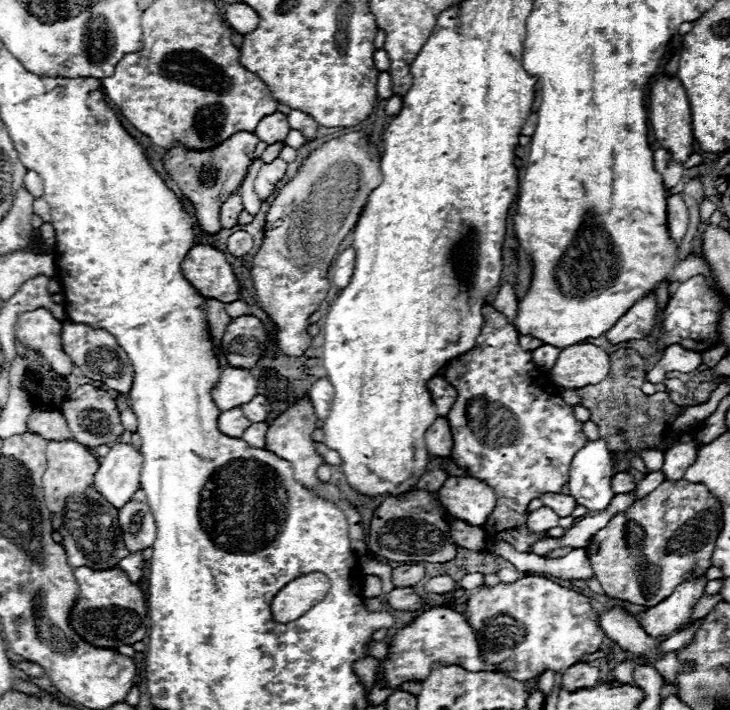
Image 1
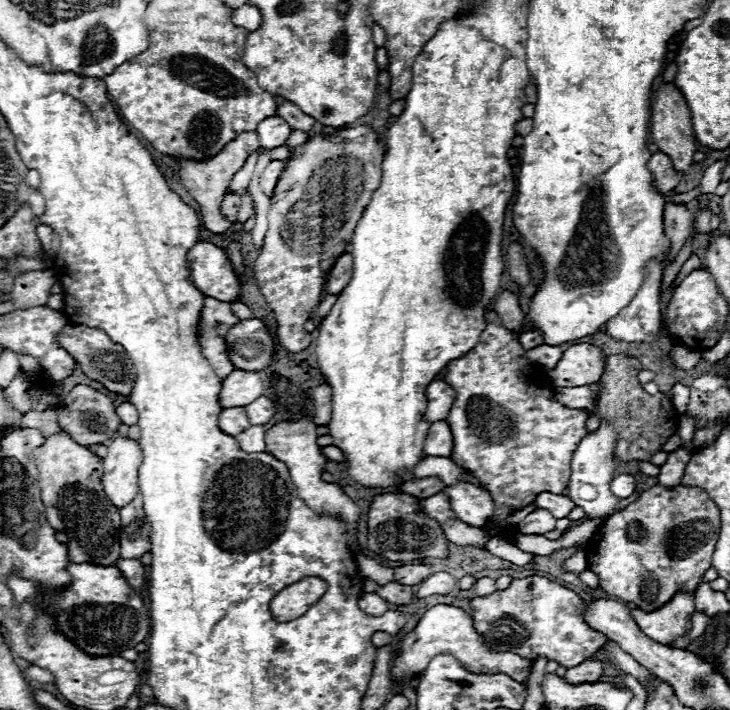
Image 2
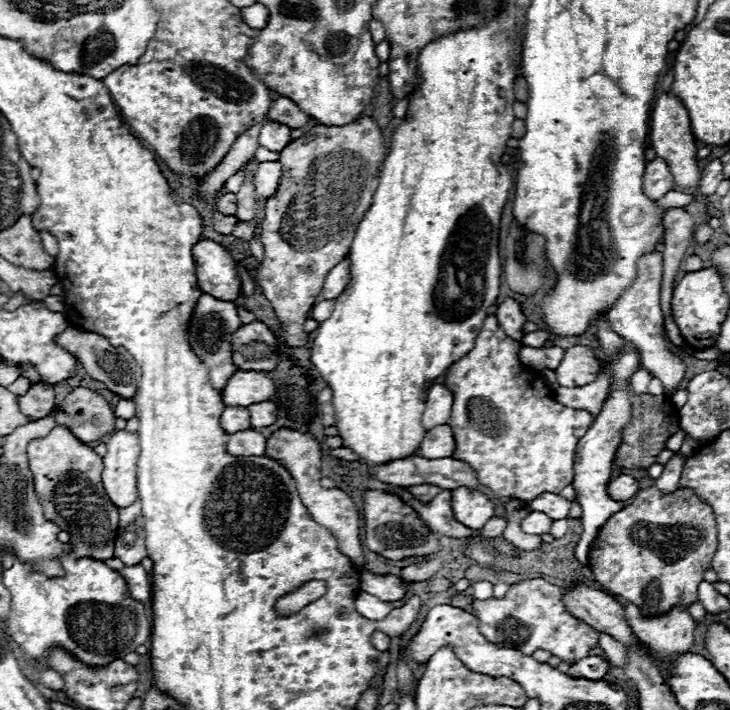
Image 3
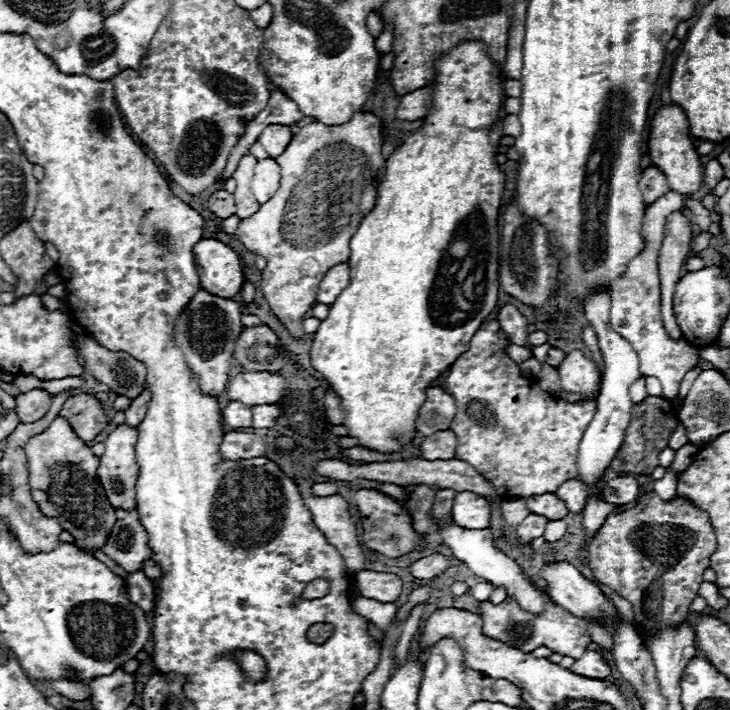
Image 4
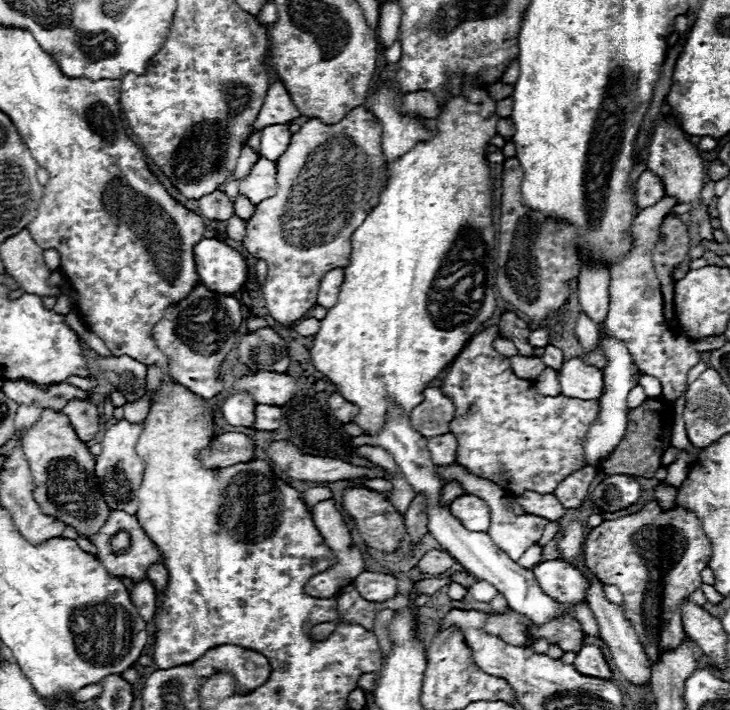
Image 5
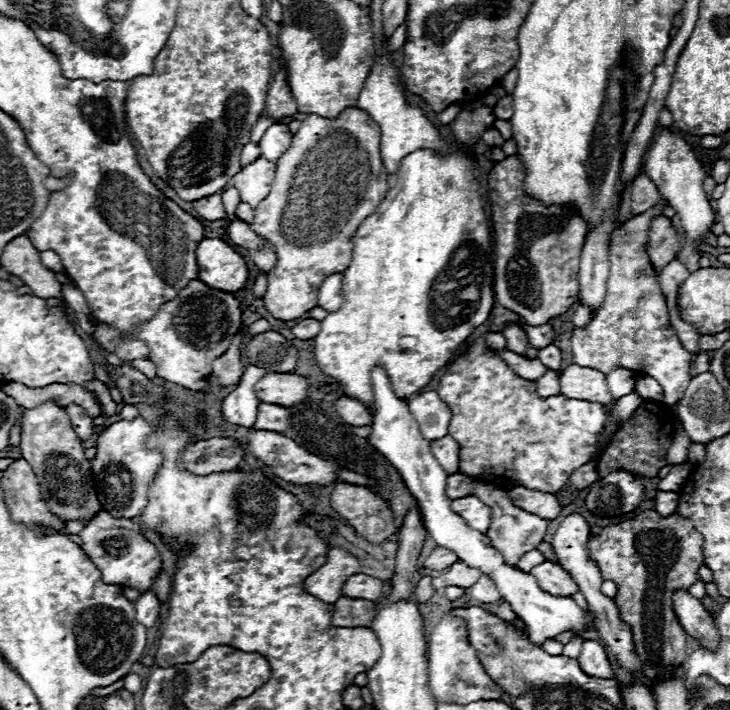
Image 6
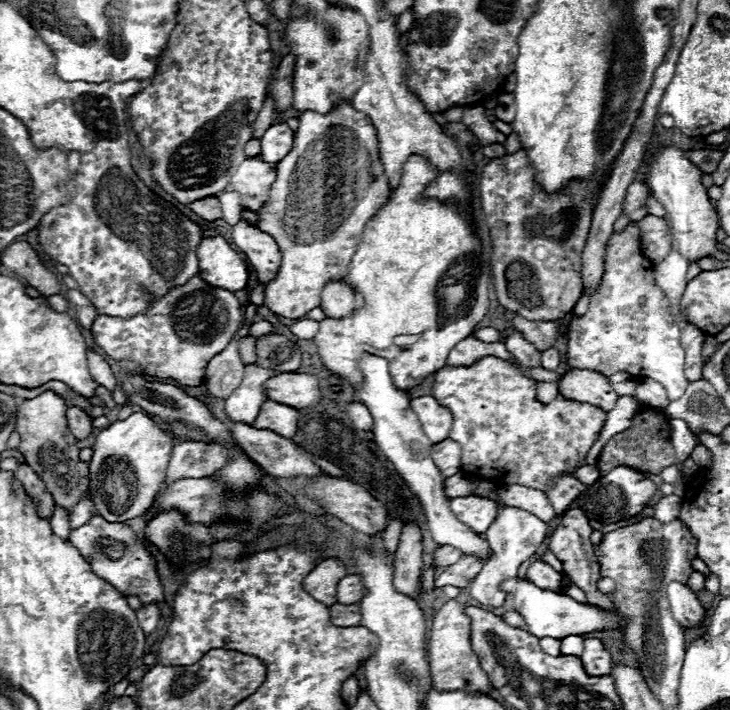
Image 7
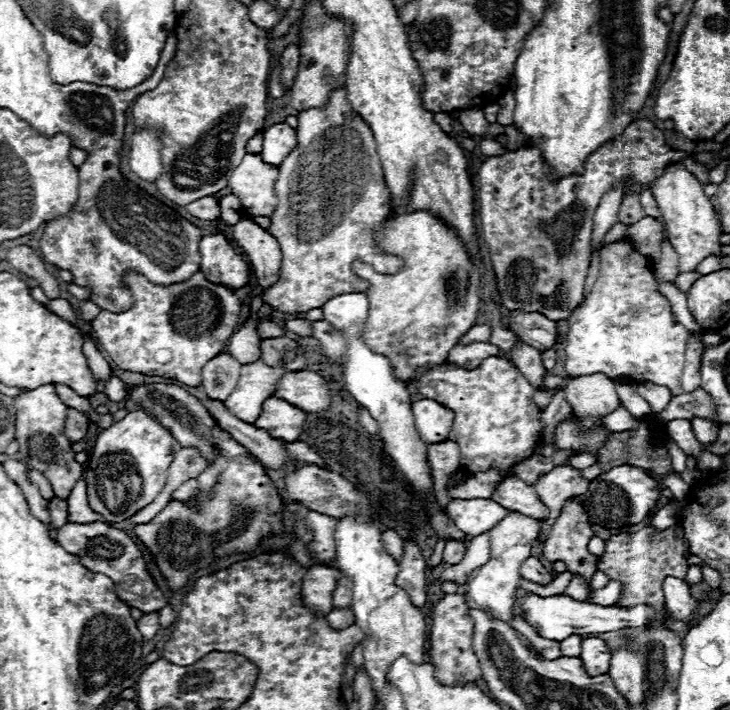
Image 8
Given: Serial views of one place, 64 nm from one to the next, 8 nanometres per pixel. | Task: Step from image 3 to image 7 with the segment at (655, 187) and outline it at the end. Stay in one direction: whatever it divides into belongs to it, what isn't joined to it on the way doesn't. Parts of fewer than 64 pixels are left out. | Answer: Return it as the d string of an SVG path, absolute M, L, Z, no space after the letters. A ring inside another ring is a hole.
M634 180L632 186L626 192L626 200L624 200L624 214L630 220L642 220L644 216L648 216L648 208L646 208L646 200L652 194L650 186L644 180Z

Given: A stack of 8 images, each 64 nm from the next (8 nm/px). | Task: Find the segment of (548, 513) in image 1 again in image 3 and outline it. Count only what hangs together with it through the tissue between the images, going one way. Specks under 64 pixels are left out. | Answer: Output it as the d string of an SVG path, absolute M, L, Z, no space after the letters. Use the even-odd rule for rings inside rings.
M530 512L522 522L522 532L542 535L550 532L552 522L554 520L548 518L548 514L544 514L544 512Z

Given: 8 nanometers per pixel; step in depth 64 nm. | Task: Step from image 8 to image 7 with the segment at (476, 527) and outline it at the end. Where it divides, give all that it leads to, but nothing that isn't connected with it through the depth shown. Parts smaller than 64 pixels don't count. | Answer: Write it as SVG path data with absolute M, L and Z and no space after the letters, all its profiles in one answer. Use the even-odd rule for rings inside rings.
M480 496L452 498L450 510L456 514L456 518L460 518L460 522L464 522L468 528L476 530L478 534L484 534L498 514L498 506Z

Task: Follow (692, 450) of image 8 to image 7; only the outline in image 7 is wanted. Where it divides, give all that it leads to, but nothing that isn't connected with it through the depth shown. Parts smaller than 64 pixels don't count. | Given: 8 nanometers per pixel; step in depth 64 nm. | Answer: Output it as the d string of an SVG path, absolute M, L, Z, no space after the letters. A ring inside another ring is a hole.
M678 418L672 420L672 444L676 452L676 462L684 462L692 454L694 446L698 444L698 440L692 436L684 420Z

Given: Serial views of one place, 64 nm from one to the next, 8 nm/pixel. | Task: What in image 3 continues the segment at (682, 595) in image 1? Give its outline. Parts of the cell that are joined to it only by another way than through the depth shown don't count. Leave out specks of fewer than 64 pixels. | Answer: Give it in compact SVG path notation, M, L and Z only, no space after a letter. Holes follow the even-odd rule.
M624 604L626 618L636 632L636 636L646 642L652 650L660 654L672 652L690 652L694 642L694 620L688 608L672 608L666 614L646 618L634 604Z

